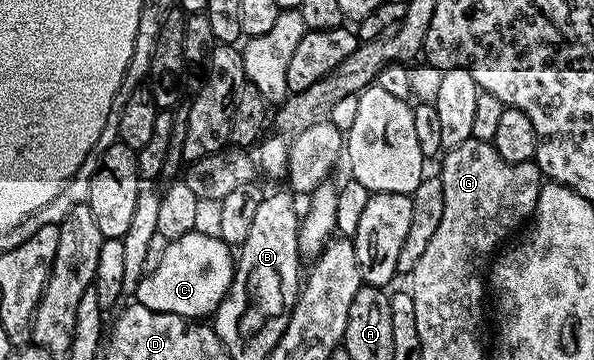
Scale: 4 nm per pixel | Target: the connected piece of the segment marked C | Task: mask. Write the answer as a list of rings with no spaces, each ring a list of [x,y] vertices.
[[[196,231],[185,233],[183,237],[169,240],[168,249],[165,250],[165,255],[157,270],[153,270],[152,273],[139,279],[134,299],[141,306],[149,306],[149,310],[186,316],[189,320],[214,317],[233,282],[236,263],[237,260],[233,255],[232,245],[219,239],[218,236],[209,237],[207,234]]]

